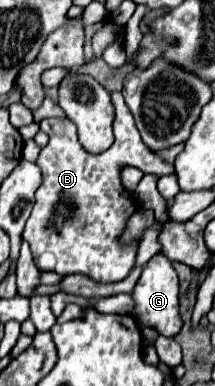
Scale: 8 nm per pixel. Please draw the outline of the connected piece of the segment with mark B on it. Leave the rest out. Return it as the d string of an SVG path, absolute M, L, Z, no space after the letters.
M121 92L111 94L115 108L113 121L114 143L109 150L103 152L103 156L95 156L83 150L83 146L77 140L77 126L69 118L47 118L43 120L43 132L49 136L49 144L41 150L37 164L41 169L41 186L35 192L35 206L33 212L25 224L23 240L29 242L33 260L41 270L53 270L57 274L85 274L91 280L97 282L119 282L123 280L131 268L135 266L135 256L139 244L121 244L119 238L133 216L133 210L137 210L137 200L121 186L121 170L125 166L134 166L144 174L154 174L158 177L171 174L175 171L174 165L164 161L157 154L148 150L135 125Z

